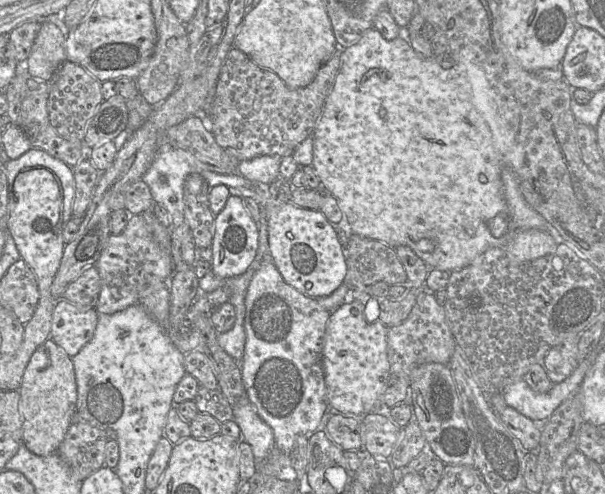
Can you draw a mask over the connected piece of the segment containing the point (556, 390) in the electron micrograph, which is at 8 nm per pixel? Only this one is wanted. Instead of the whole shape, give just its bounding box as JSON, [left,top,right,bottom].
[502,359,587,424]

